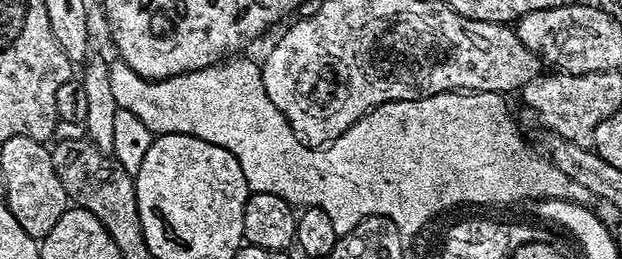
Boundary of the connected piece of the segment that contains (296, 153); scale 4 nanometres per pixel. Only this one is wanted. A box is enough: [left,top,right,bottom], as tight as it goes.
[109,57,605,237]

